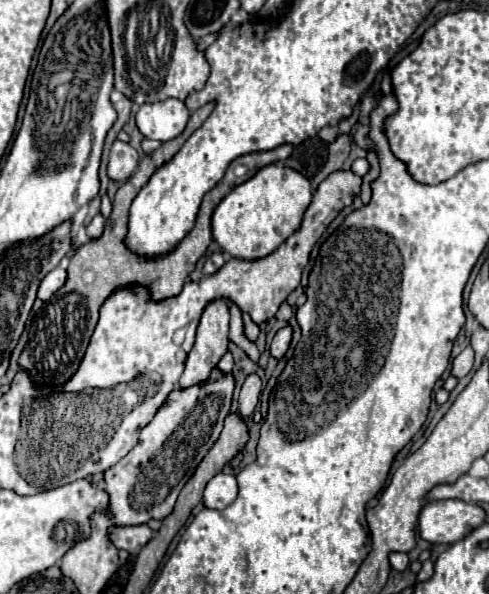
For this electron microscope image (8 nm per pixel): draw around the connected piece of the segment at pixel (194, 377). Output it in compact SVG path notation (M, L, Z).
M213 301L207 305L201 323L197 327L195 345L187 357L185 371L179 379L179 387L187 389L205 383L219 359L227 353L229 345L229 307L225 301Z

